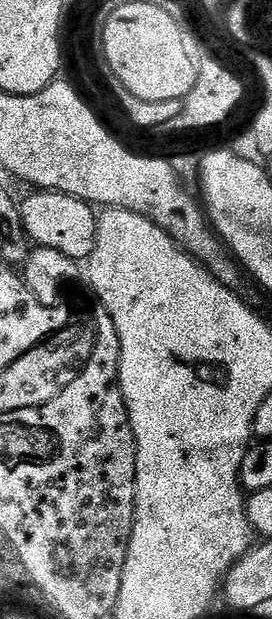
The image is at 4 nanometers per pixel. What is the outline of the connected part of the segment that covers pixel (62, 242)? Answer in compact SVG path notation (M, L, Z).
M37 189L28 193L32 194L26 195L24 202L22 198L19 207L20 219L29 239L36 246L54 248L54 252L62 252L77 260L91 258L96 247L97 211L82 199L55 190Z

